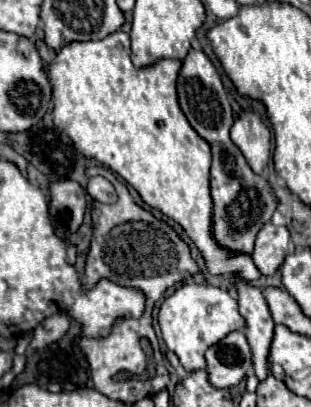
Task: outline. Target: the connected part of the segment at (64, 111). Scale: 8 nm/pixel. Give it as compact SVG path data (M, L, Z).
M122 30L96 42L72 42L72 46L64 46L64 50L56 54L56 60L48 68L48 76L54 90L54 124L60 130L68 132L78 152L118 172L150 208L160 210L162 214L170 216L176 224L180 224L200 250L206 262L206 270L210 274L240 277L246 282L252 282L260 278L261 273L256 270L251 256L243 253L234 254L214 240L214 202L210 196L212 152L208 142L200 138L200 134L190 126L178 104L176 82L180 68L180 60L160 60L156 66L136 68L130 60L130 36Z

